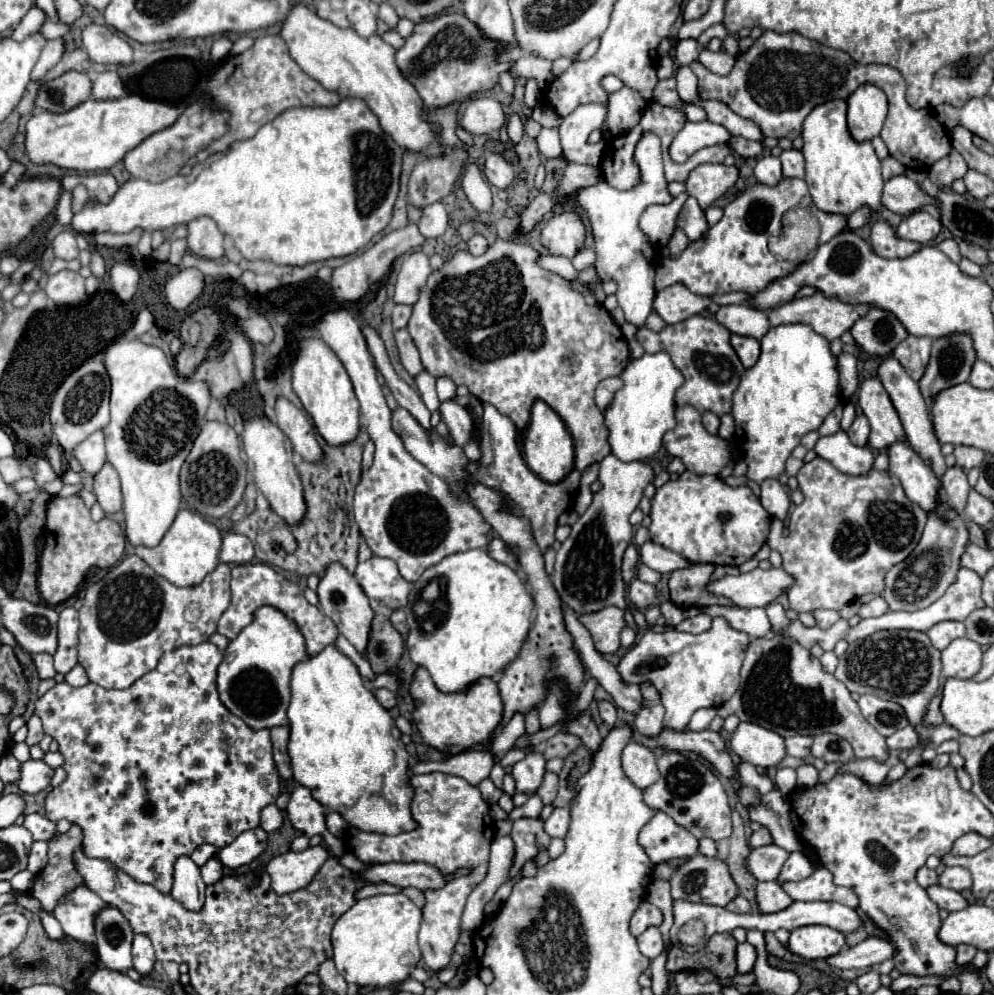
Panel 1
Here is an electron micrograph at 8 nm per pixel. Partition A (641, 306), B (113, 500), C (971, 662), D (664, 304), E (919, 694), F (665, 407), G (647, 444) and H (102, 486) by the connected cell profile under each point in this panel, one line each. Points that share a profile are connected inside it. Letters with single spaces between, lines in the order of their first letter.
A
B H
C
D
E
F G

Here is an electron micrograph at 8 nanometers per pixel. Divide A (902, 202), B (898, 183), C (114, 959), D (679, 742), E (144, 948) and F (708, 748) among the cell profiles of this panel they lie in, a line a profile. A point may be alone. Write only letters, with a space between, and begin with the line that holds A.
A B
C
D F
E

